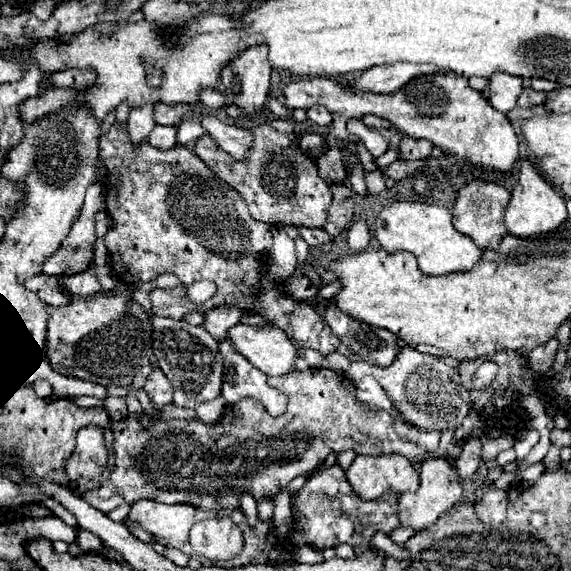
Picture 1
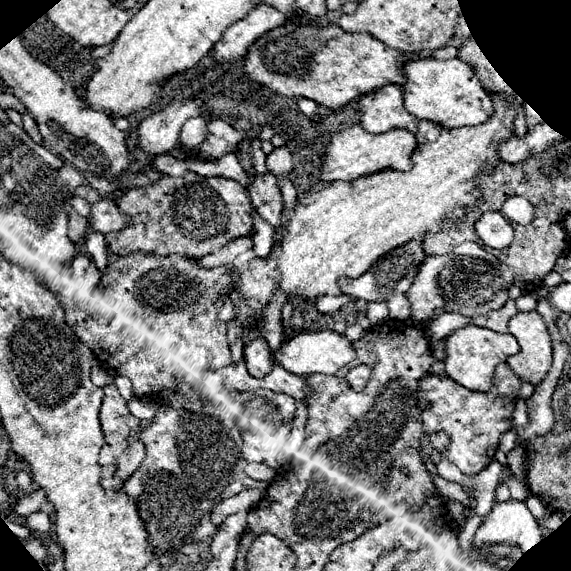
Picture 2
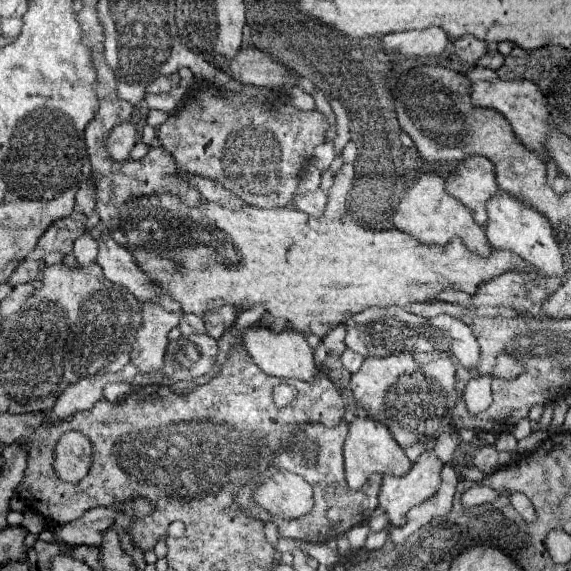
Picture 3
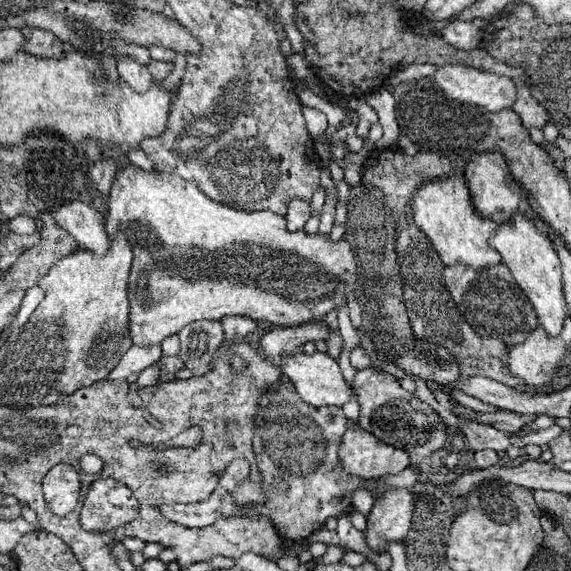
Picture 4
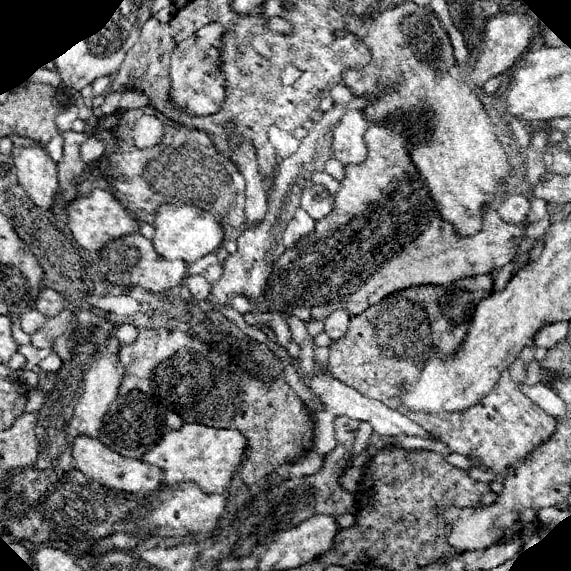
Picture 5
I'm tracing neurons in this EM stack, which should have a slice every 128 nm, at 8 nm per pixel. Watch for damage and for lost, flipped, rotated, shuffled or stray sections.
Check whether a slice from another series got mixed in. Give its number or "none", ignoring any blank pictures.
none

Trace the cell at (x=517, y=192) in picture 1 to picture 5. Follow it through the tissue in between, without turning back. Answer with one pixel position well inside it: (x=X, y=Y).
(x=101, y=464)

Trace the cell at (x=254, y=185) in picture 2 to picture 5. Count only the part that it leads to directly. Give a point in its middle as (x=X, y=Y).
(x=334, y=325)

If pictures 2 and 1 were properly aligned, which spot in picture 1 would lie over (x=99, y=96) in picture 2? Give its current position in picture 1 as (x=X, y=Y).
(x=278, y=21)

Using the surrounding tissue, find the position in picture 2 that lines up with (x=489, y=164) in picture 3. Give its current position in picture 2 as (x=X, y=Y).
(x=389, y=79)

